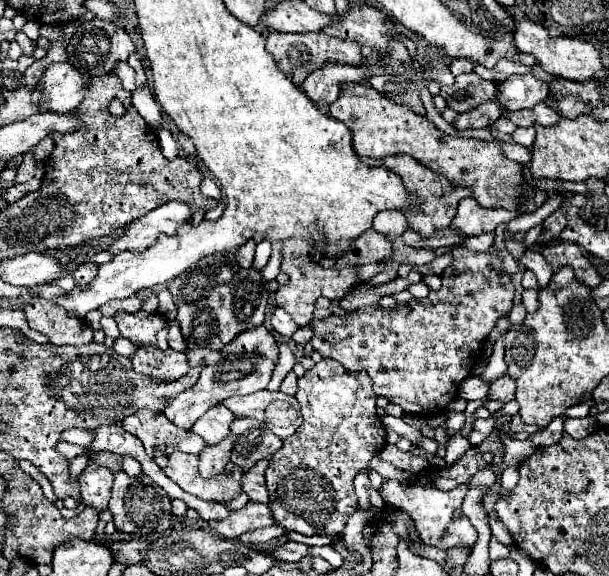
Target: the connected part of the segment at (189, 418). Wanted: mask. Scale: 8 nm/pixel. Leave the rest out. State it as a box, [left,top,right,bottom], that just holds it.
[166,354,274,430]

